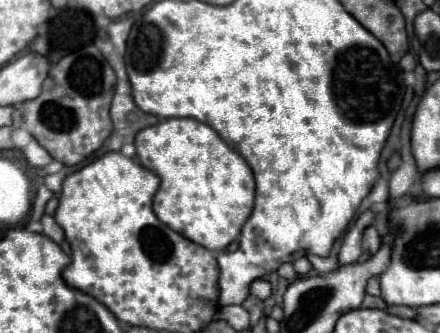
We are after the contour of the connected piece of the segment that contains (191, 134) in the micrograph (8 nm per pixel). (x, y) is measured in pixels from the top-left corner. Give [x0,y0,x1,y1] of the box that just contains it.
[135,118,255,250]

